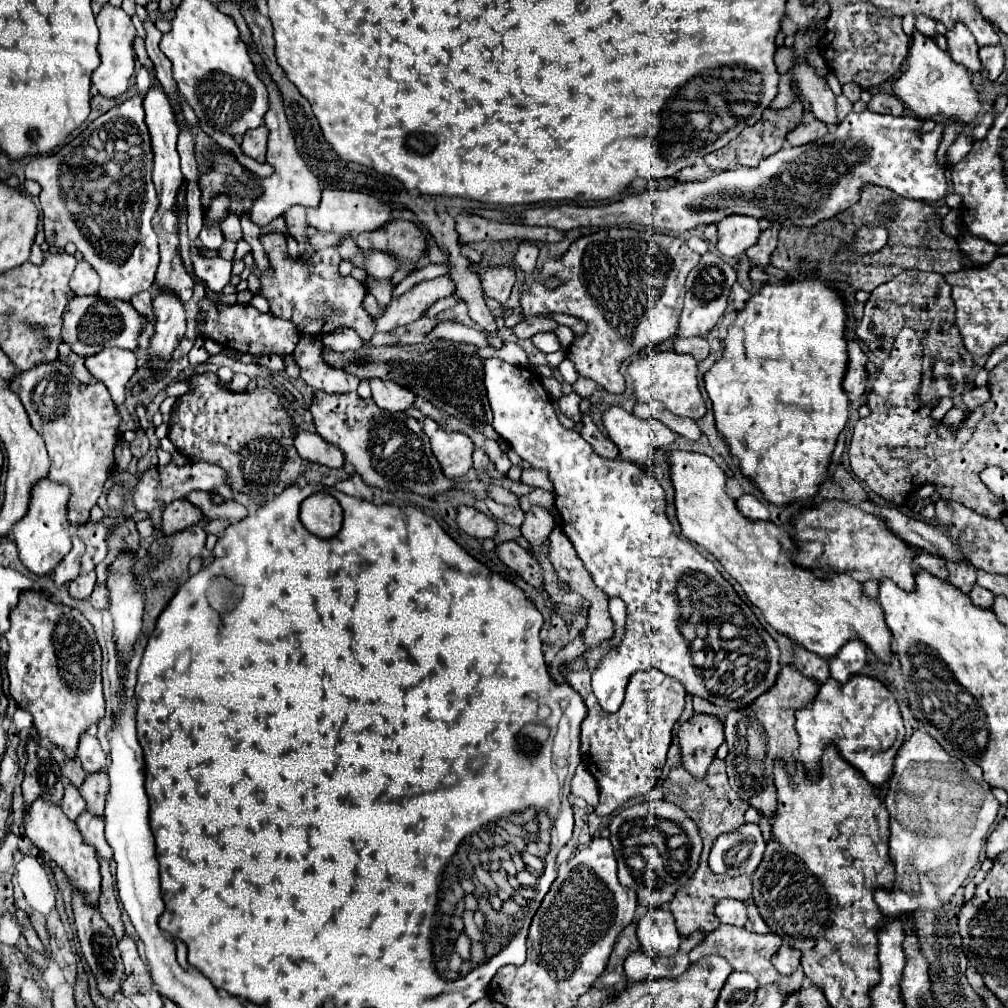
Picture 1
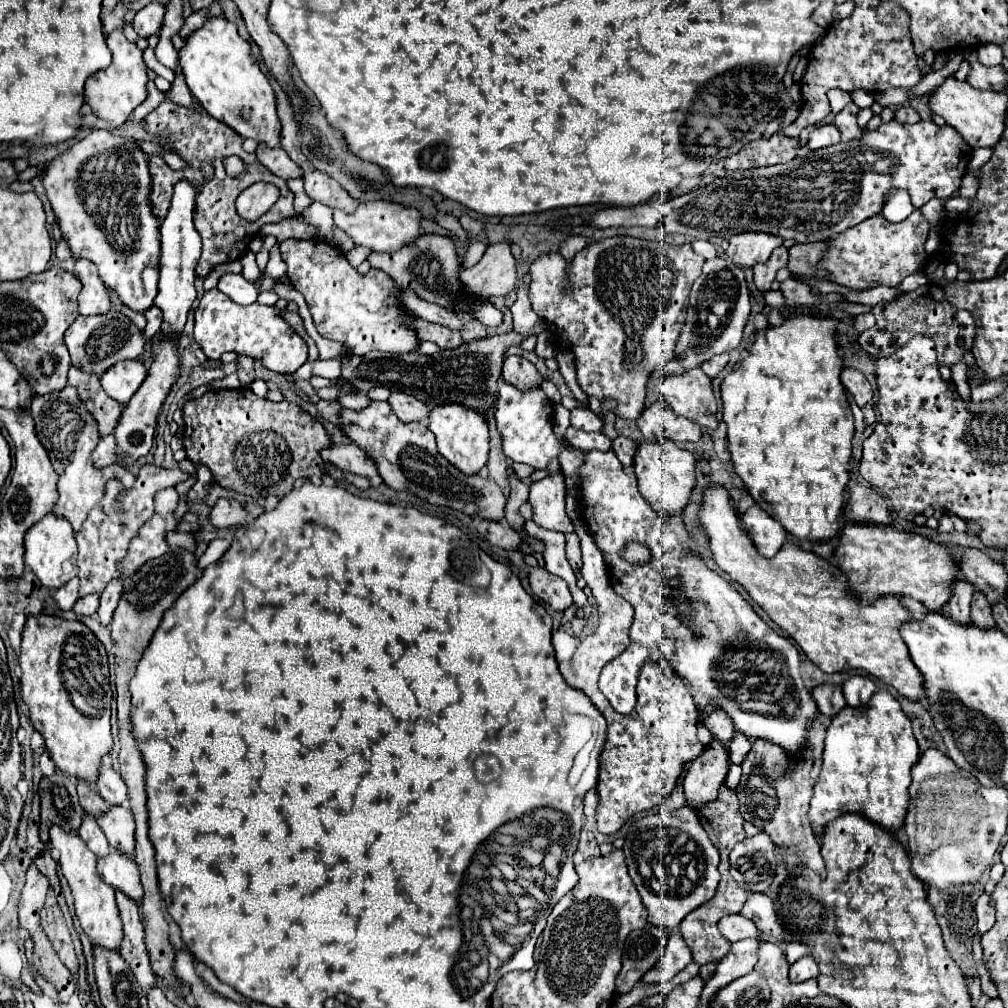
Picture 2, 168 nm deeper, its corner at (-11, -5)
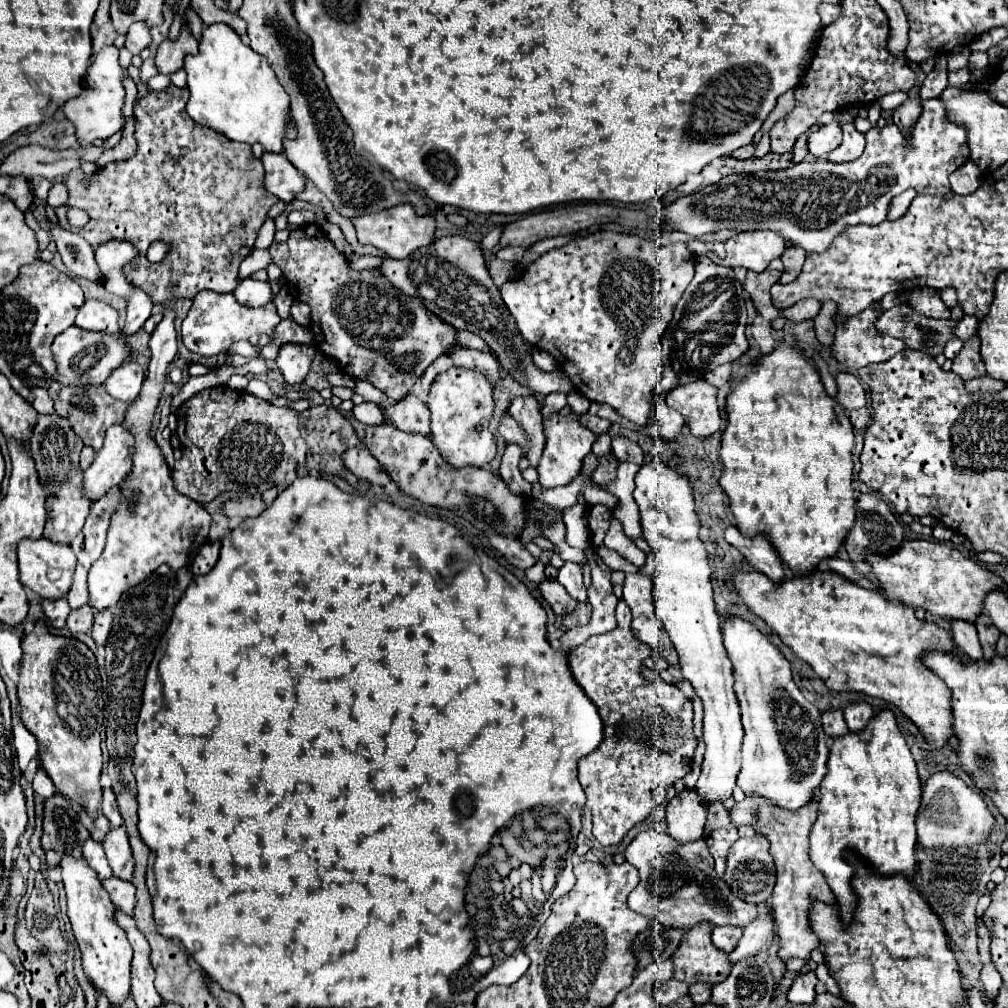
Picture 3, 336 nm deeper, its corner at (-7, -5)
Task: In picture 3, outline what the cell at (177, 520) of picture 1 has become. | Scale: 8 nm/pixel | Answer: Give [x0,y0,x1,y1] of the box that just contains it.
[224,497,266,517]

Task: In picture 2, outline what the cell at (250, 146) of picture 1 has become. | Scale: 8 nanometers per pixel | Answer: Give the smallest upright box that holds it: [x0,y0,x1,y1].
[256,143,302,179]

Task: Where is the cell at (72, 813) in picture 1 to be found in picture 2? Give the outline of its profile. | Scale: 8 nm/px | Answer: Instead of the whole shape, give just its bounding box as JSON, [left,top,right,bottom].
[78,813,110,857]

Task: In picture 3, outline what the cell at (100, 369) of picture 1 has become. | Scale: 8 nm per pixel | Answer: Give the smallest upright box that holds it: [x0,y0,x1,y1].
[104,361,146,401]

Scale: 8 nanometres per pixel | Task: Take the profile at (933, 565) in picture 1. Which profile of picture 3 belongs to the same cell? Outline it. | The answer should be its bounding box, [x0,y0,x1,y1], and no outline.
[952,621,982,661]

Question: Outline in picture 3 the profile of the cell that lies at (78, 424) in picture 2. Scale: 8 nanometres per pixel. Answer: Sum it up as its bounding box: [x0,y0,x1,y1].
[30,413,90,543]

